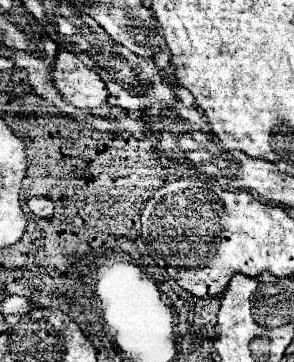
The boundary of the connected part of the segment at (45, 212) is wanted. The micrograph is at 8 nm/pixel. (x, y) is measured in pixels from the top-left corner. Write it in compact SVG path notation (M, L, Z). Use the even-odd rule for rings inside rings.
M32 197L32 199L28 201L28 209L30 209L34 215L42 217L42 219L52 217L52 213L54 213L54 205L52 205L52 201L46 199L46 197L38 197L38 199Z

